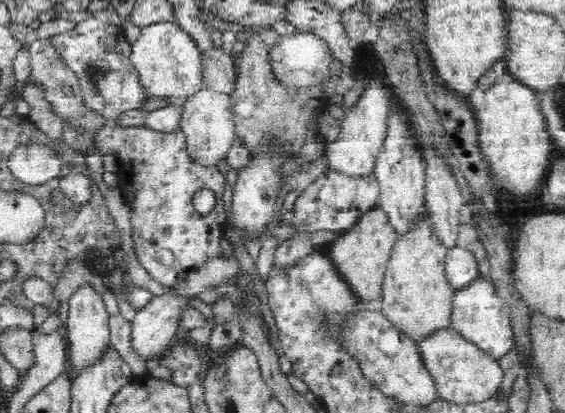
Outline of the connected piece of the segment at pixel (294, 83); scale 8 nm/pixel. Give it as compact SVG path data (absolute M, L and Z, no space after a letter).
M295 32L277 42L270 53L270 64L278 80L287 87L303 88L320 85L334 60L328 43L311 32Z

